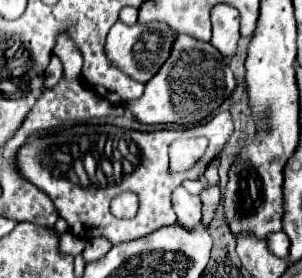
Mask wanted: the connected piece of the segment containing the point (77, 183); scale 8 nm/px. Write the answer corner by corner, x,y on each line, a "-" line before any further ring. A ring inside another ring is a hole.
228,111
218,113
206,125
174,131
162,129
154,133
142,133
132,129
120,129
112,125
76,125
68,131
58,131
46,139
32,141
18,153
18,167
26,179
30,179
38,189
48,193
54,201
58,213
70,225
76,237
108,237
117,245
124,241
140,239
162,225
174,225
176,213
172,209
170,195
184,179
200,179
206,167
216,161
234,131
232,115
-
204,135
210,145
204,159
188,173
172,175
168,169
168,147
180,137
200,137
-
134,191
140,199
142,219
118,219
110,212
110,202
114,193

